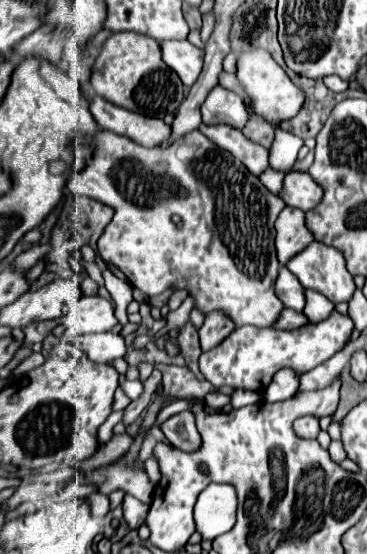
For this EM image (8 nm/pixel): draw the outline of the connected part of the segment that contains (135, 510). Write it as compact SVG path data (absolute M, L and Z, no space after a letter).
M124 495L124 503L122 503L122 507L124 507L124 519L128 521L128 525L132 527L132 529L138 529L144 521L146 521L146 513L148 513L148 505L144 505L142 501L138 501L136 497L132 497L132 495Z

